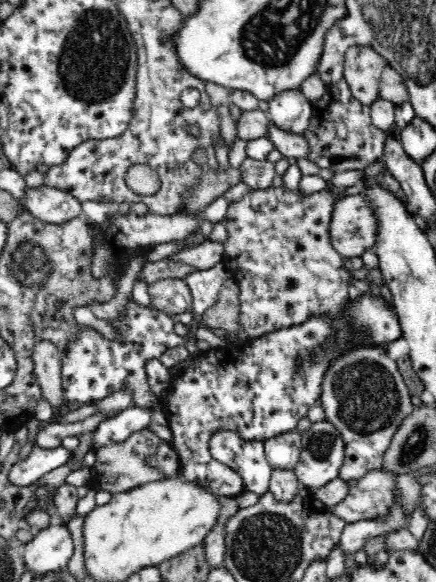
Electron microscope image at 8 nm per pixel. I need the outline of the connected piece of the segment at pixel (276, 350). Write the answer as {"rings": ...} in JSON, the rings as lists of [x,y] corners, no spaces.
{"rings":[[[366,291],[355,299],[349,299],[332,317],[327,313],[313,315],[301,324],[264,334],[245,343],[212,347],[209,351],[194,355],[190,365],[172,377],[169,390],[160,399],[160,409],[170,430],[168,443],[177,453],[181,477],[198,486],[207,486],[220,498],[234,498],[241,494],[245,490],[242,478],[233,471],[222,469],[218,460],[210,453],[209,440],[213,434],[217,434],[219,430],[228,430],[243,440],[266,441],[276,434],[295,429],[297,421],[307,416],[307,410],[319,400],[325,374],[339,356],[345,356],[355,348],[388,350],[401,337],[403,331],[393,304],[381,295],[375,296]]]}

